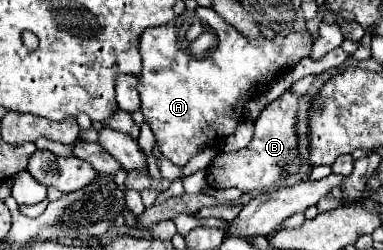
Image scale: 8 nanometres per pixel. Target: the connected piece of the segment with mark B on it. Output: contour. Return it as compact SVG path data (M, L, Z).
M286 91L276 101L266 105L254 123L256 125L254 137L248 143L248 147L216 155L206 167L206 183L214 189L236 187L242 193L250 193L250 191L268 191L274 185L282 185L282 181L296 175L300 171L300 161L296 151L296 131L294 131L298 101L300 95Z

